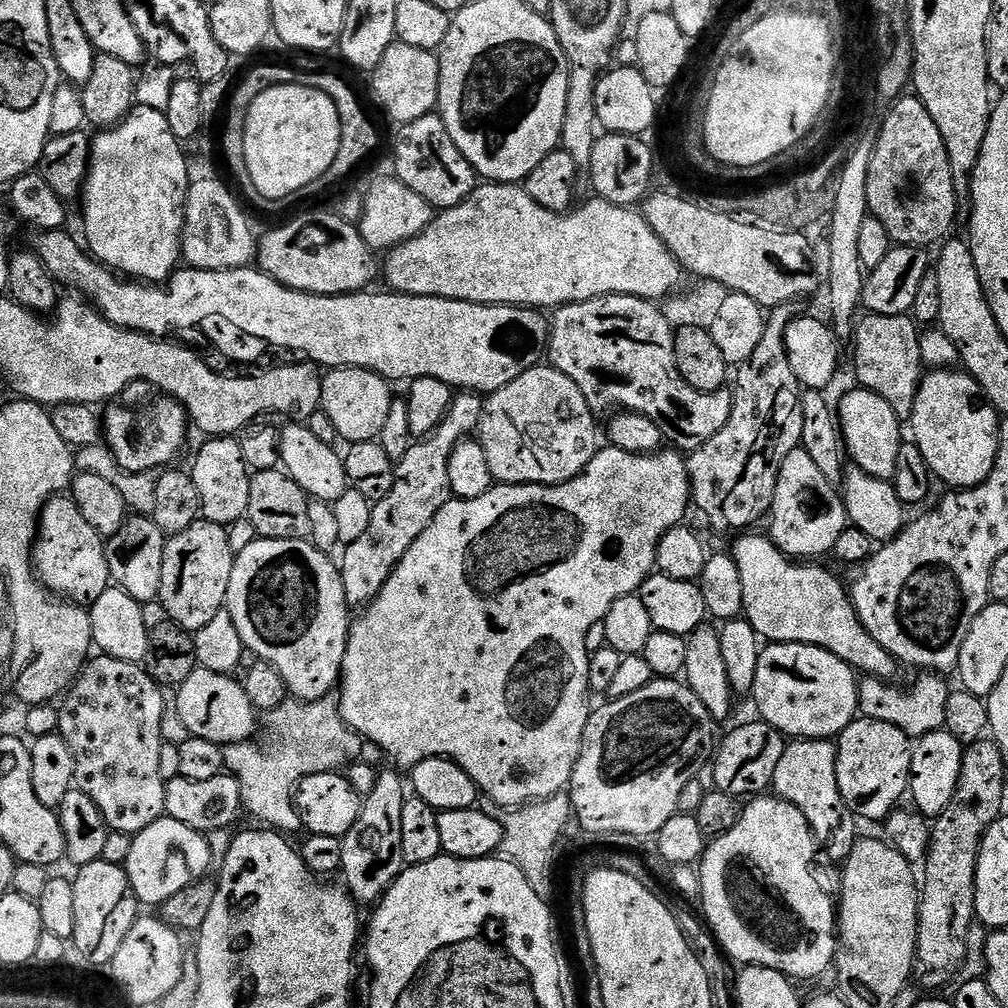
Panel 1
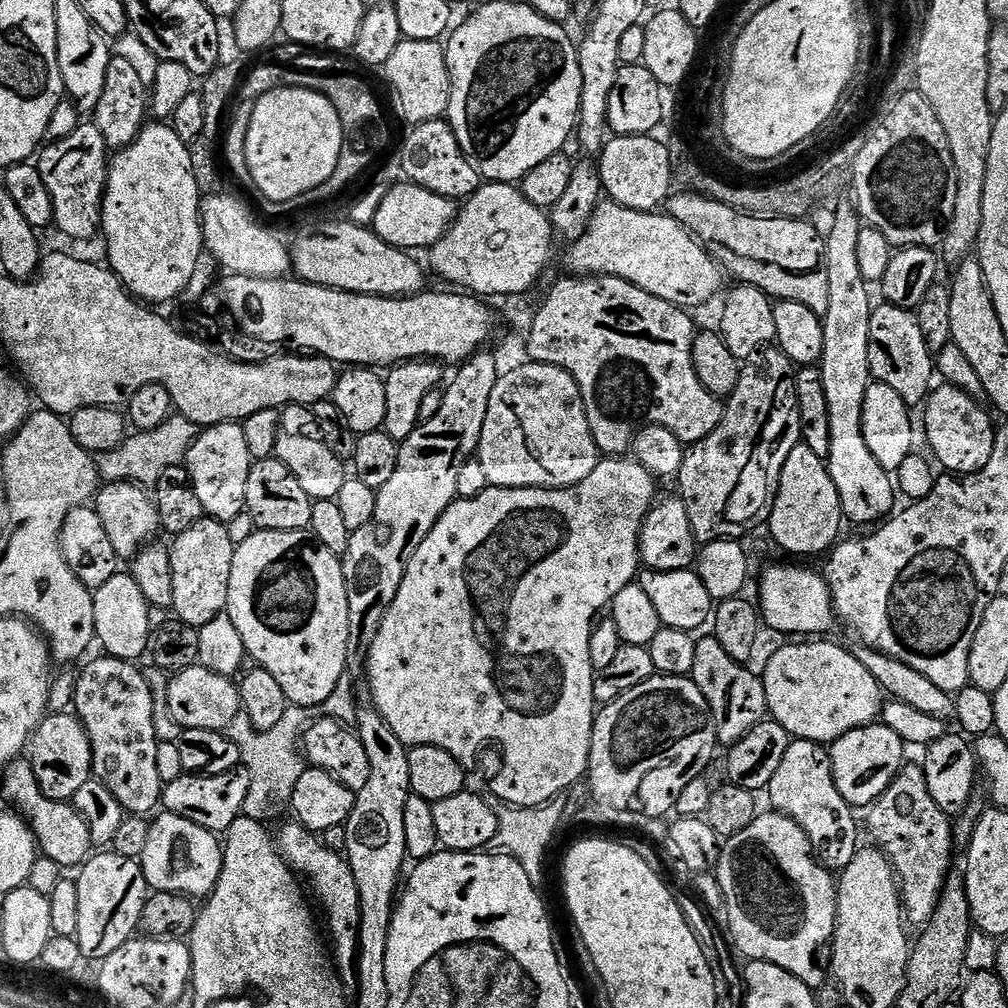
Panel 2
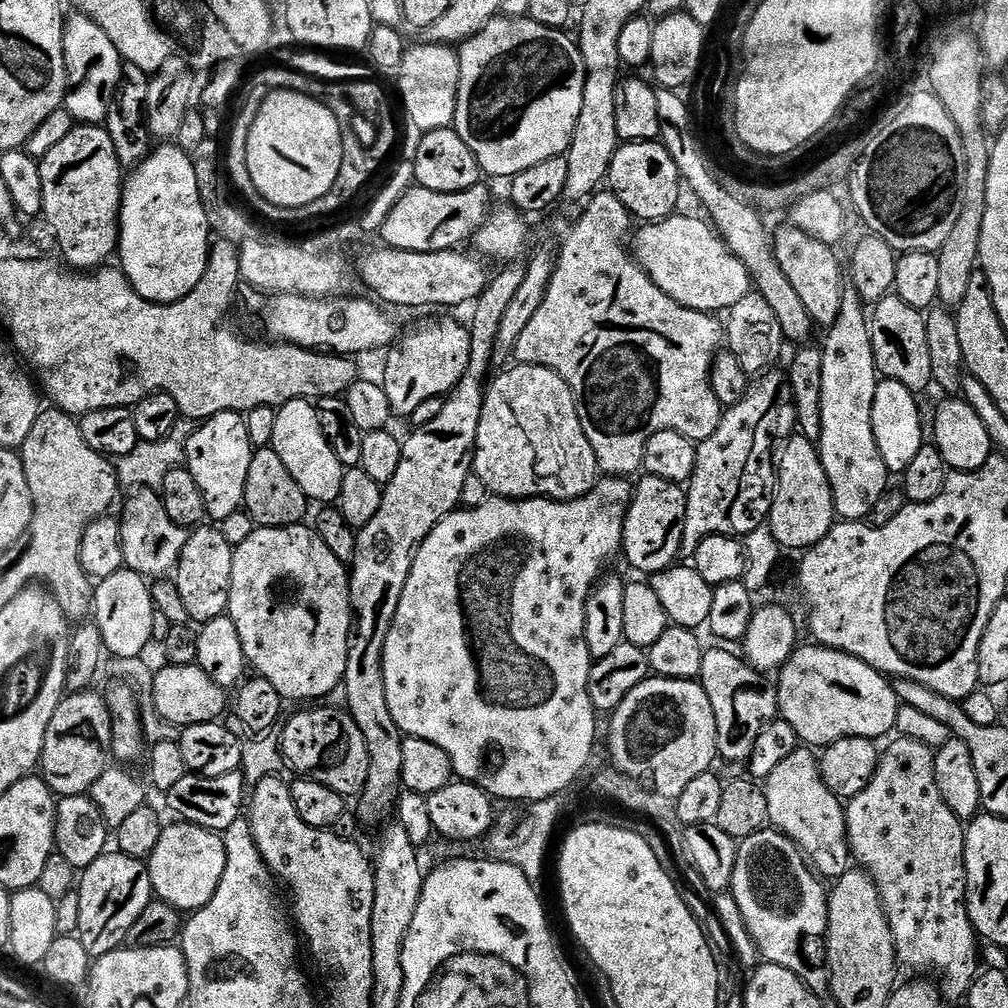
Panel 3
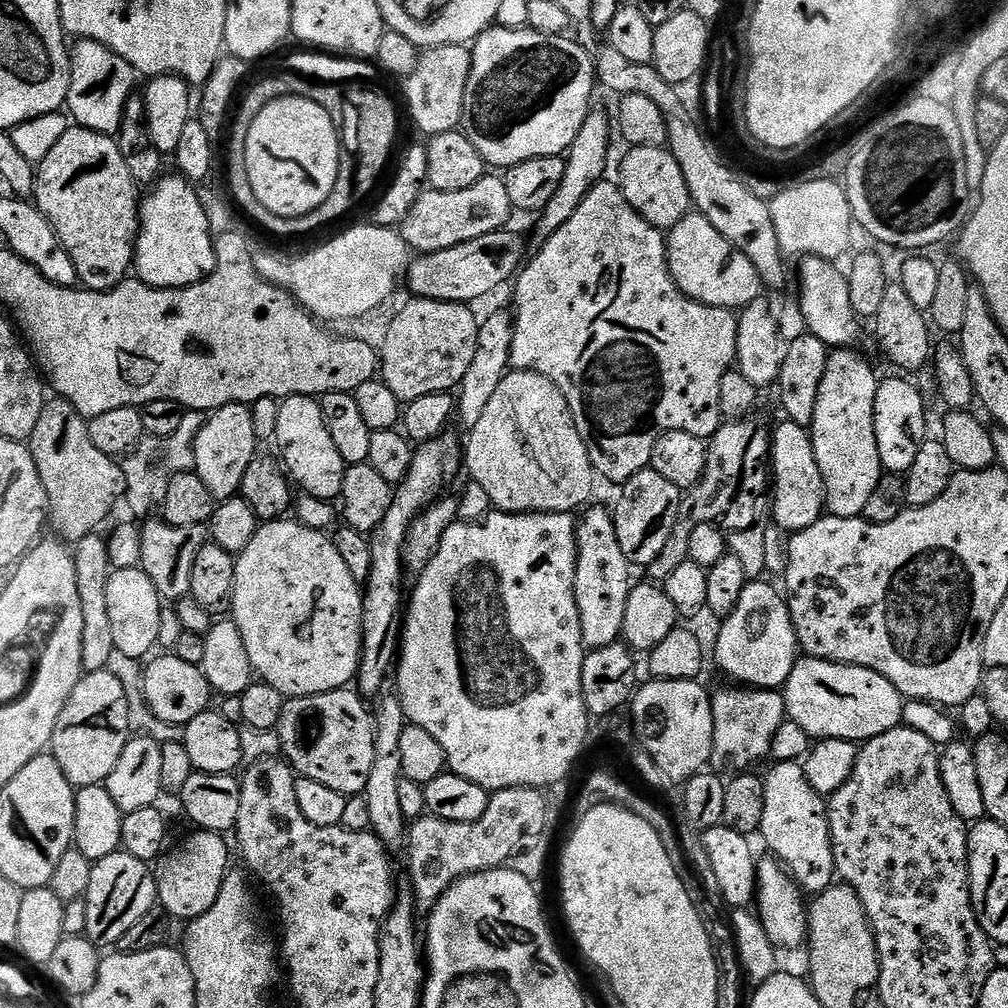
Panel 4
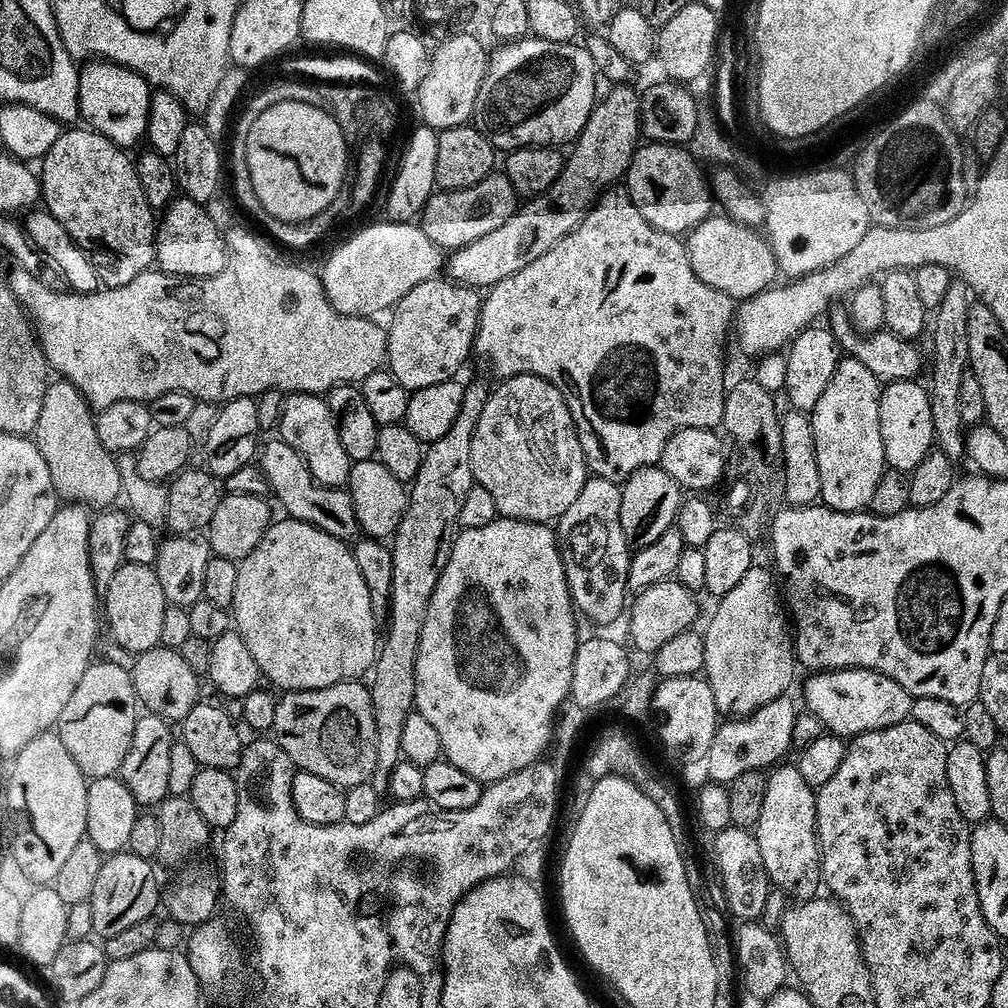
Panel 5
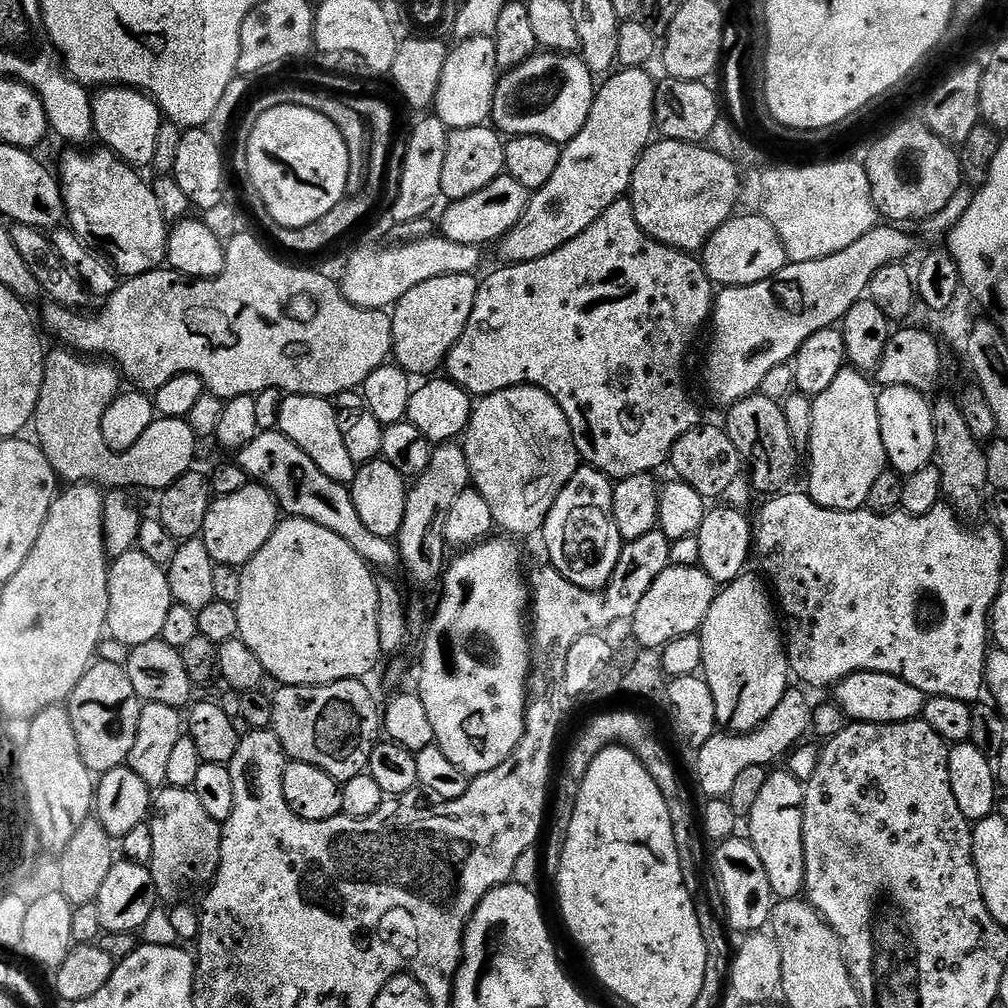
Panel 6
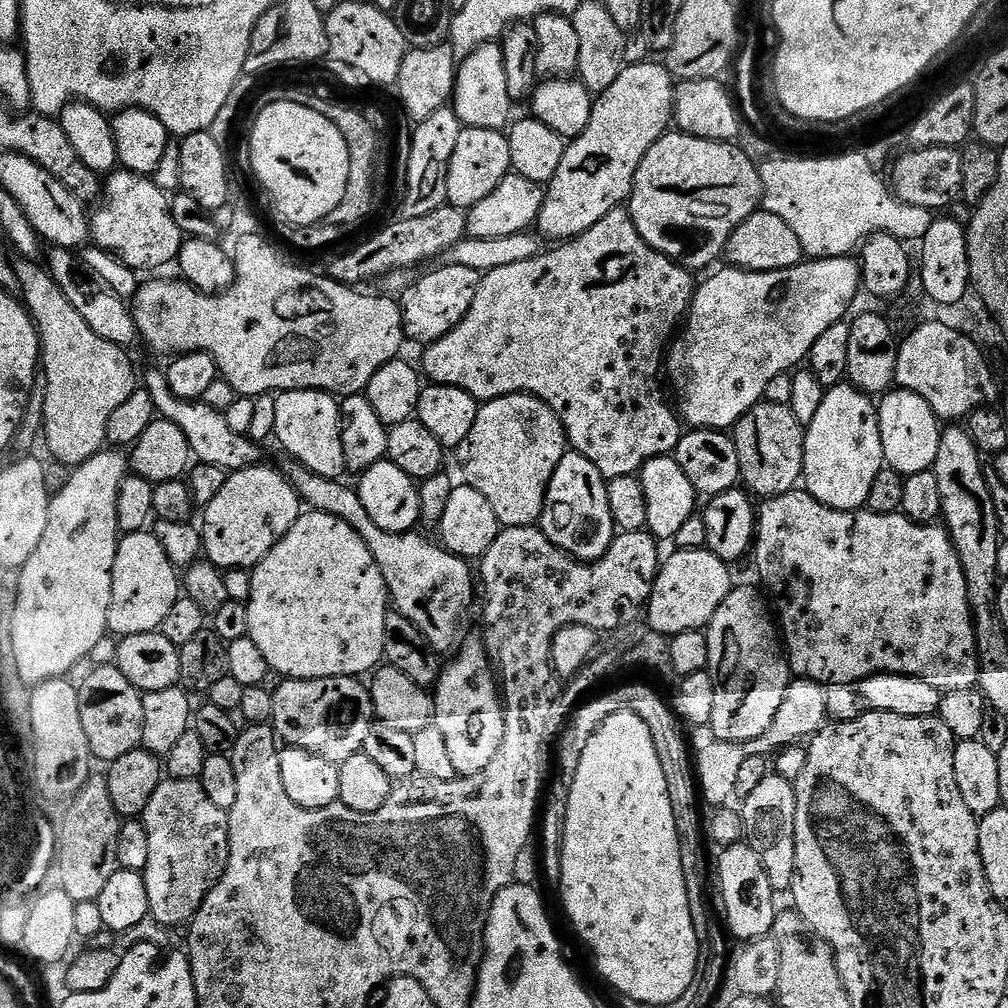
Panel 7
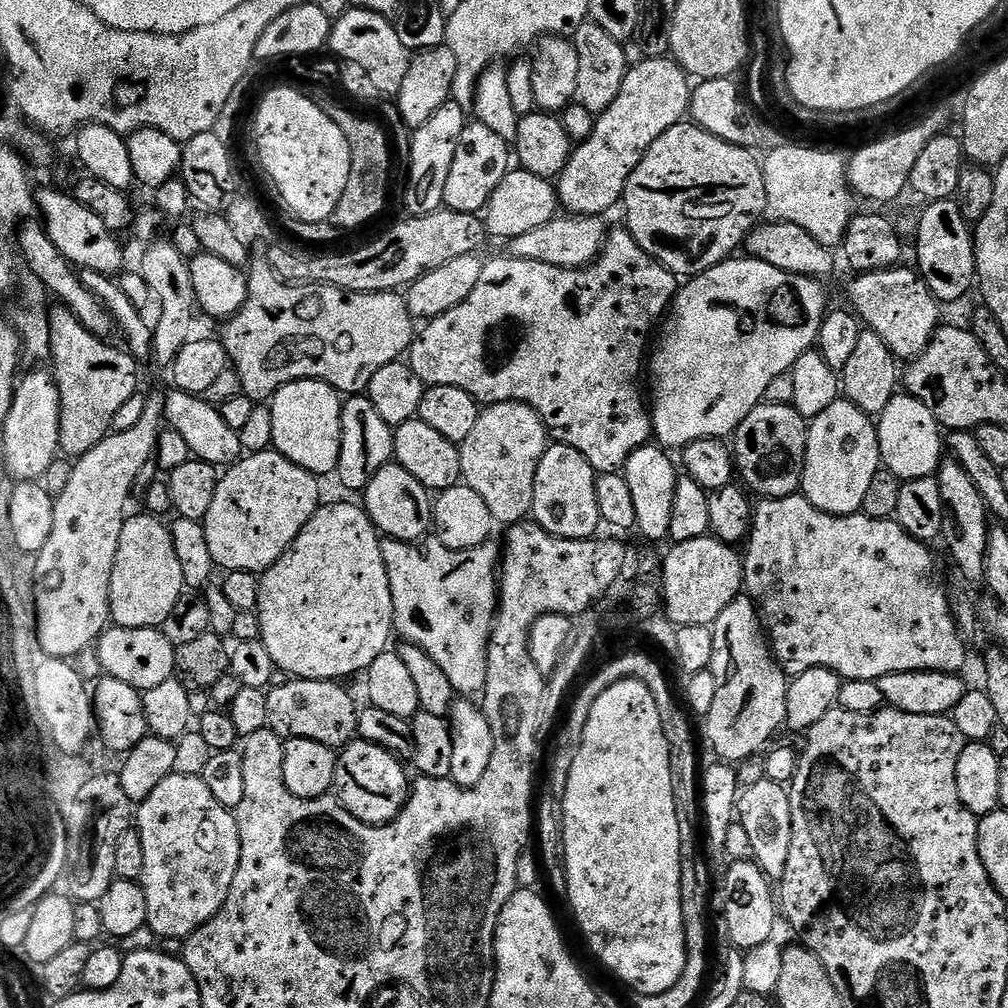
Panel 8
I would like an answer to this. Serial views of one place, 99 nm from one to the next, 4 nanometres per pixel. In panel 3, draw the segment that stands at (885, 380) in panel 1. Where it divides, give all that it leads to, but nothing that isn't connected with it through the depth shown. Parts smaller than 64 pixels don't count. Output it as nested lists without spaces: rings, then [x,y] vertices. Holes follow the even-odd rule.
[[[895,294],[883,296],[870,312],[870,331],[877,373],[885,380],[902,382],[902,386],[906,386],[911,392],[917,394],[923,393],[923,388],[932,384],[930,349],[926,347],[926,322],[924,318],[925,313],[921,309],[906,306],[906,302],[902,302],[902,298],[898,298]]]

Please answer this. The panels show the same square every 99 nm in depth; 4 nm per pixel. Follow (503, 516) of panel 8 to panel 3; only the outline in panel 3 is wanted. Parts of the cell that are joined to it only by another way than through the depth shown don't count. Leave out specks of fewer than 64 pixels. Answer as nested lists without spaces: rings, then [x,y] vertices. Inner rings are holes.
[[[517,363],[515,367],[510,369],[509,372],[502,373],[501,376],[493,375],[484,393],[482,418],[478,422],[478,434],[476,435],[476,453],[472,459],[475,476],[482,478],[482,482],[488,487],[489,493],[496,498],[510,500],[531,500],[533,498],[577,500],[582,498],[596,484],[598,465],[594,454],[594,446],[590,446],[590,442],[586,439],[586,434],[582,430],[582,422],[578,422],[578,406],[574,402],[574,394],[570,390],[570,386],[566,386],[564,379],[558,374],[554,374],[554,370],[549,368],[521,363]]]

